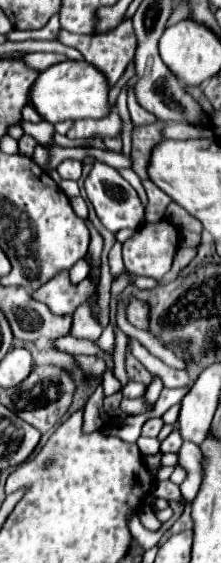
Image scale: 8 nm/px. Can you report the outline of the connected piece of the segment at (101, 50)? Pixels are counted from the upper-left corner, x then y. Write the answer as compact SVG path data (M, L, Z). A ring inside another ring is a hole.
M130 19L104 35L72 35L66 29L60 29L58 41L76 47L90 65L106 75L110 87L122 77L136 51L136 35Z

